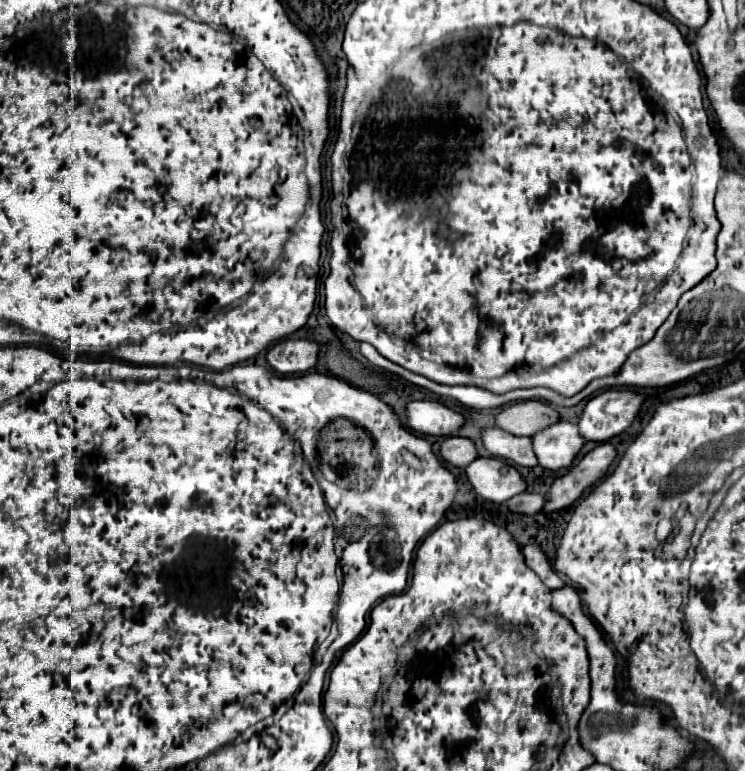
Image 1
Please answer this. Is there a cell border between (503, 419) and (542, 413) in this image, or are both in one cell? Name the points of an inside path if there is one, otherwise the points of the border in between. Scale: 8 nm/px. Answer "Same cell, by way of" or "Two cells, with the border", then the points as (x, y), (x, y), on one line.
Same cell, by way of (523, 415)

